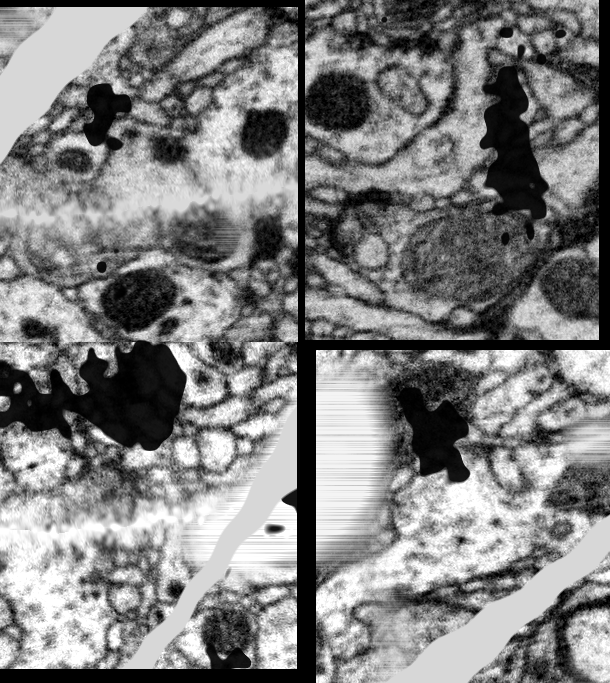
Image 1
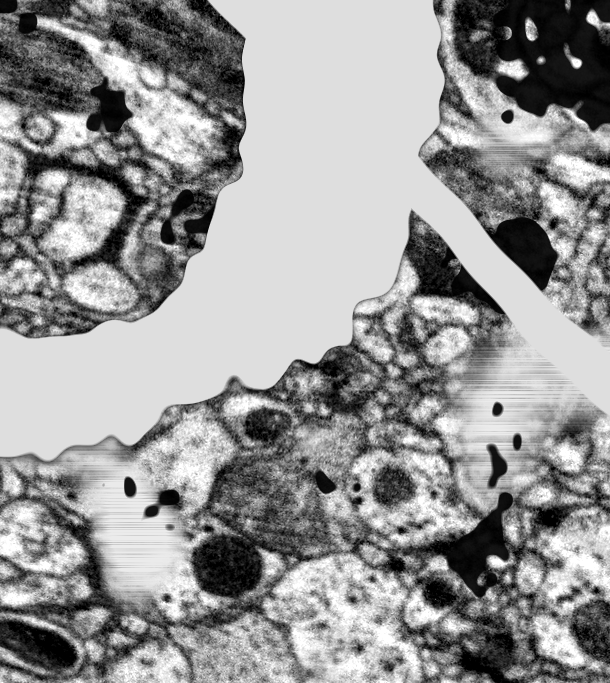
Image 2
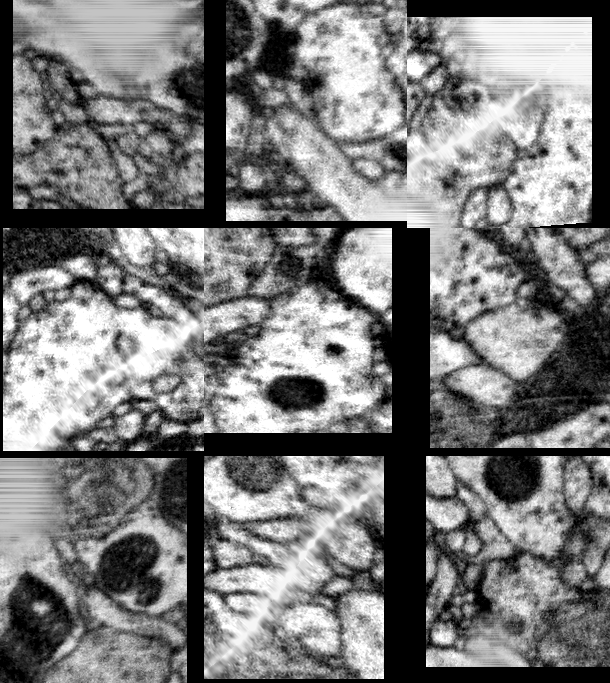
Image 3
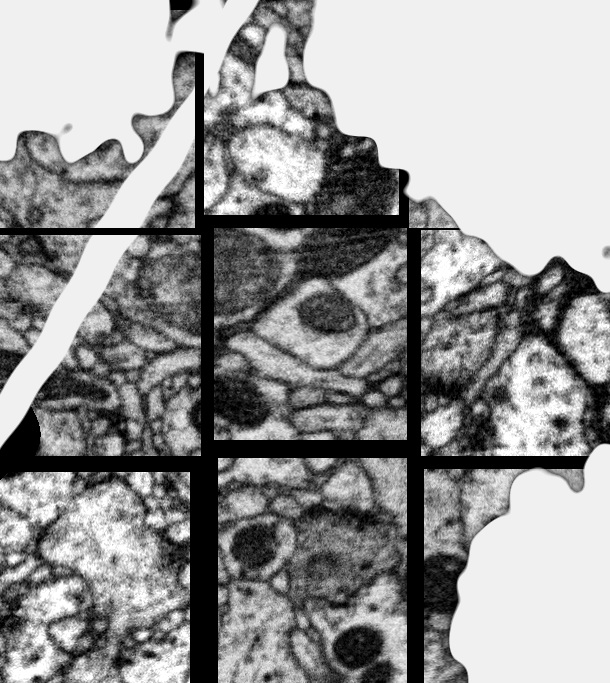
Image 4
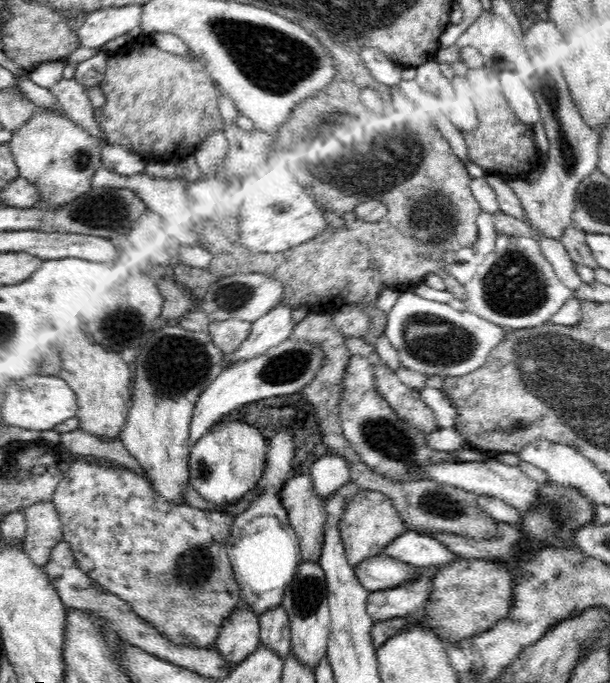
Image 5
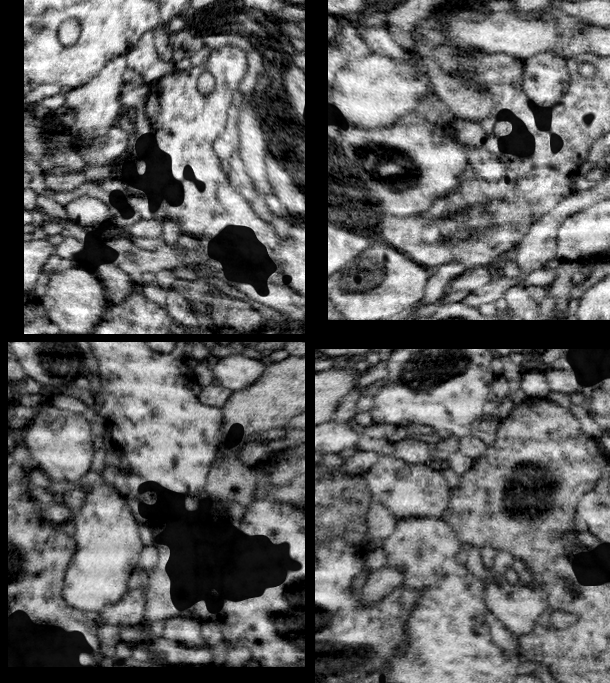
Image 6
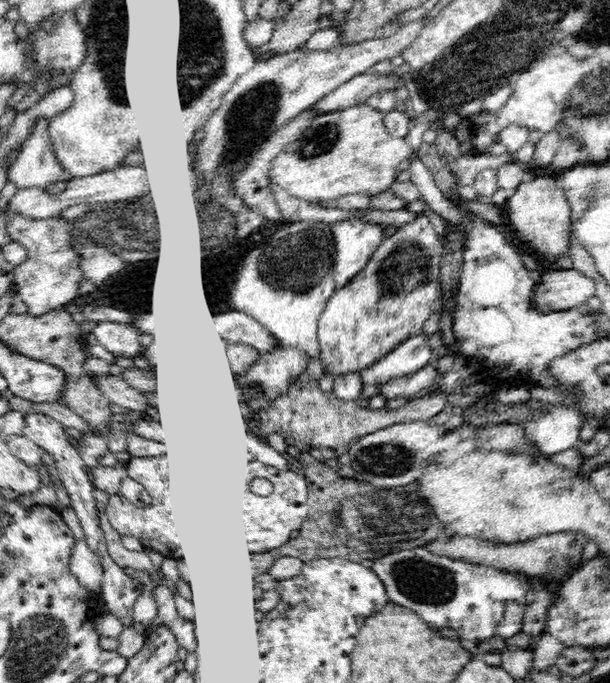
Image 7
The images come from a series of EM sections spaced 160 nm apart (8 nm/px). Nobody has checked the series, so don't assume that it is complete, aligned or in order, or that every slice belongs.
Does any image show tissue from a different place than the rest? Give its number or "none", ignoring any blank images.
5

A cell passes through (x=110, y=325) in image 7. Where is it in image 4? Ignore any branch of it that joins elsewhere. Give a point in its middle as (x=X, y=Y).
(x=250, y=406)

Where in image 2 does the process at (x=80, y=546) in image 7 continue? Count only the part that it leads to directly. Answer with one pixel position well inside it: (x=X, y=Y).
(x=529, y=572)

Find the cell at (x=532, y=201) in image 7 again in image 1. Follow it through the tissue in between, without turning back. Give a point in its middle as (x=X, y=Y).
(x=604, y=651)

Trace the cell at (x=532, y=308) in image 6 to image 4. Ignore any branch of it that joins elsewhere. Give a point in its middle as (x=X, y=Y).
(x=163, y=365)

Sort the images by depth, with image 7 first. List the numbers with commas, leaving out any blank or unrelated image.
7, 2, 1, 3, 4, 6

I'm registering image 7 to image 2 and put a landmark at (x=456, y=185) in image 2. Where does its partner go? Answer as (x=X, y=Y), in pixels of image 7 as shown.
(x=207, y=228)

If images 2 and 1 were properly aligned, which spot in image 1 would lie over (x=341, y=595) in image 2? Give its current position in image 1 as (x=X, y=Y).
(x=27, y=323)

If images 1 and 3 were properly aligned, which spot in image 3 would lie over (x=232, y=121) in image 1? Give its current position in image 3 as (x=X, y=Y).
(x=266, y=375)

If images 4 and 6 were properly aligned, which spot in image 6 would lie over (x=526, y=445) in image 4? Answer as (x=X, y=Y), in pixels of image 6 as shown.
(x=136, y=378)

